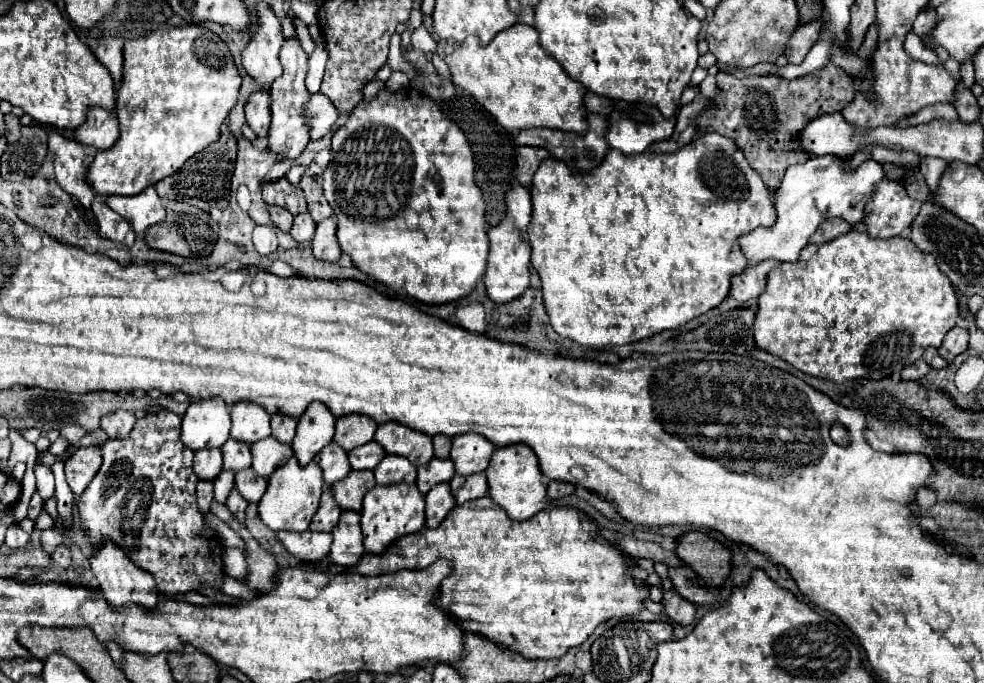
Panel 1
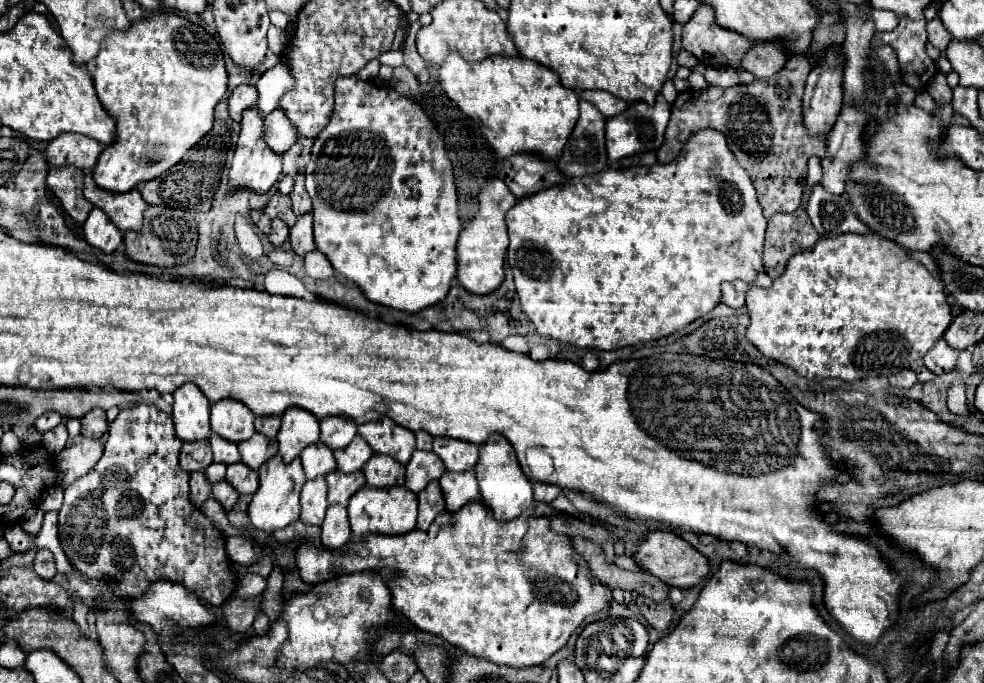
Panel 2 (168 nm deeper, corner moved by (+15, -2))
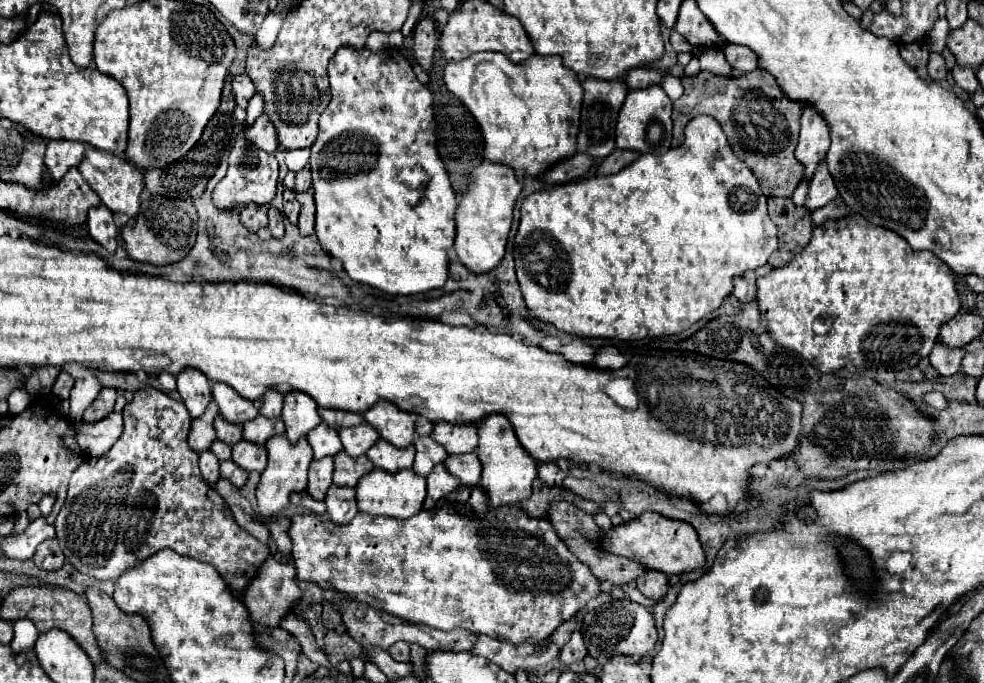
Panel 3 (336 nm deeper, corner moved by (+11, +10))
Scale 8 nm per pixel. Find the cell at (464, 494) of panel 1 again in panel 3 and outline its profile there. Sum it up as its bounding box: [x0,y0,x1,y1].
[444,453,480,487]

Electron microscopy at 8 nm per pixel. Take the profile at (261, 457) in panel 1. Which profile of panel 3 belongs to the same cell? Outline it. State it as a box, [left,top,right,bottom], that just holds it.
[242,415,285,445]

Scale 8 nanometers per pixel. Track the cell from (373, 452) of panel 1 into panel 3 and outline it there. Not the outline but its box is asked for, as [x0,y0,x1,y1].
[340,421,380,457]

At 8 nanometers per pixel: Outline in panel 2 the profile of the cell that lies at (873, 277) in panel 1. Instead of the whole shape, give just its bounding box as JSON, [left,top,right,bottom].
[746,233,952,381]

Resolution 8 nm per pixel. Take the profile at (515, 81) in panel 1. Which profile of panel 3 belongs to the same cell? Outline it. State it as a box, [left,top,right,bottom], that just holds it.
[444,53,582,177]

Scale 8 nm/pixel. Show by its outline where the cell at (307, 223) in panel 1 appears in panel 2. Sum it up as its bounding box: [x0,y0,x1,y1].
[268,219,290,247]

